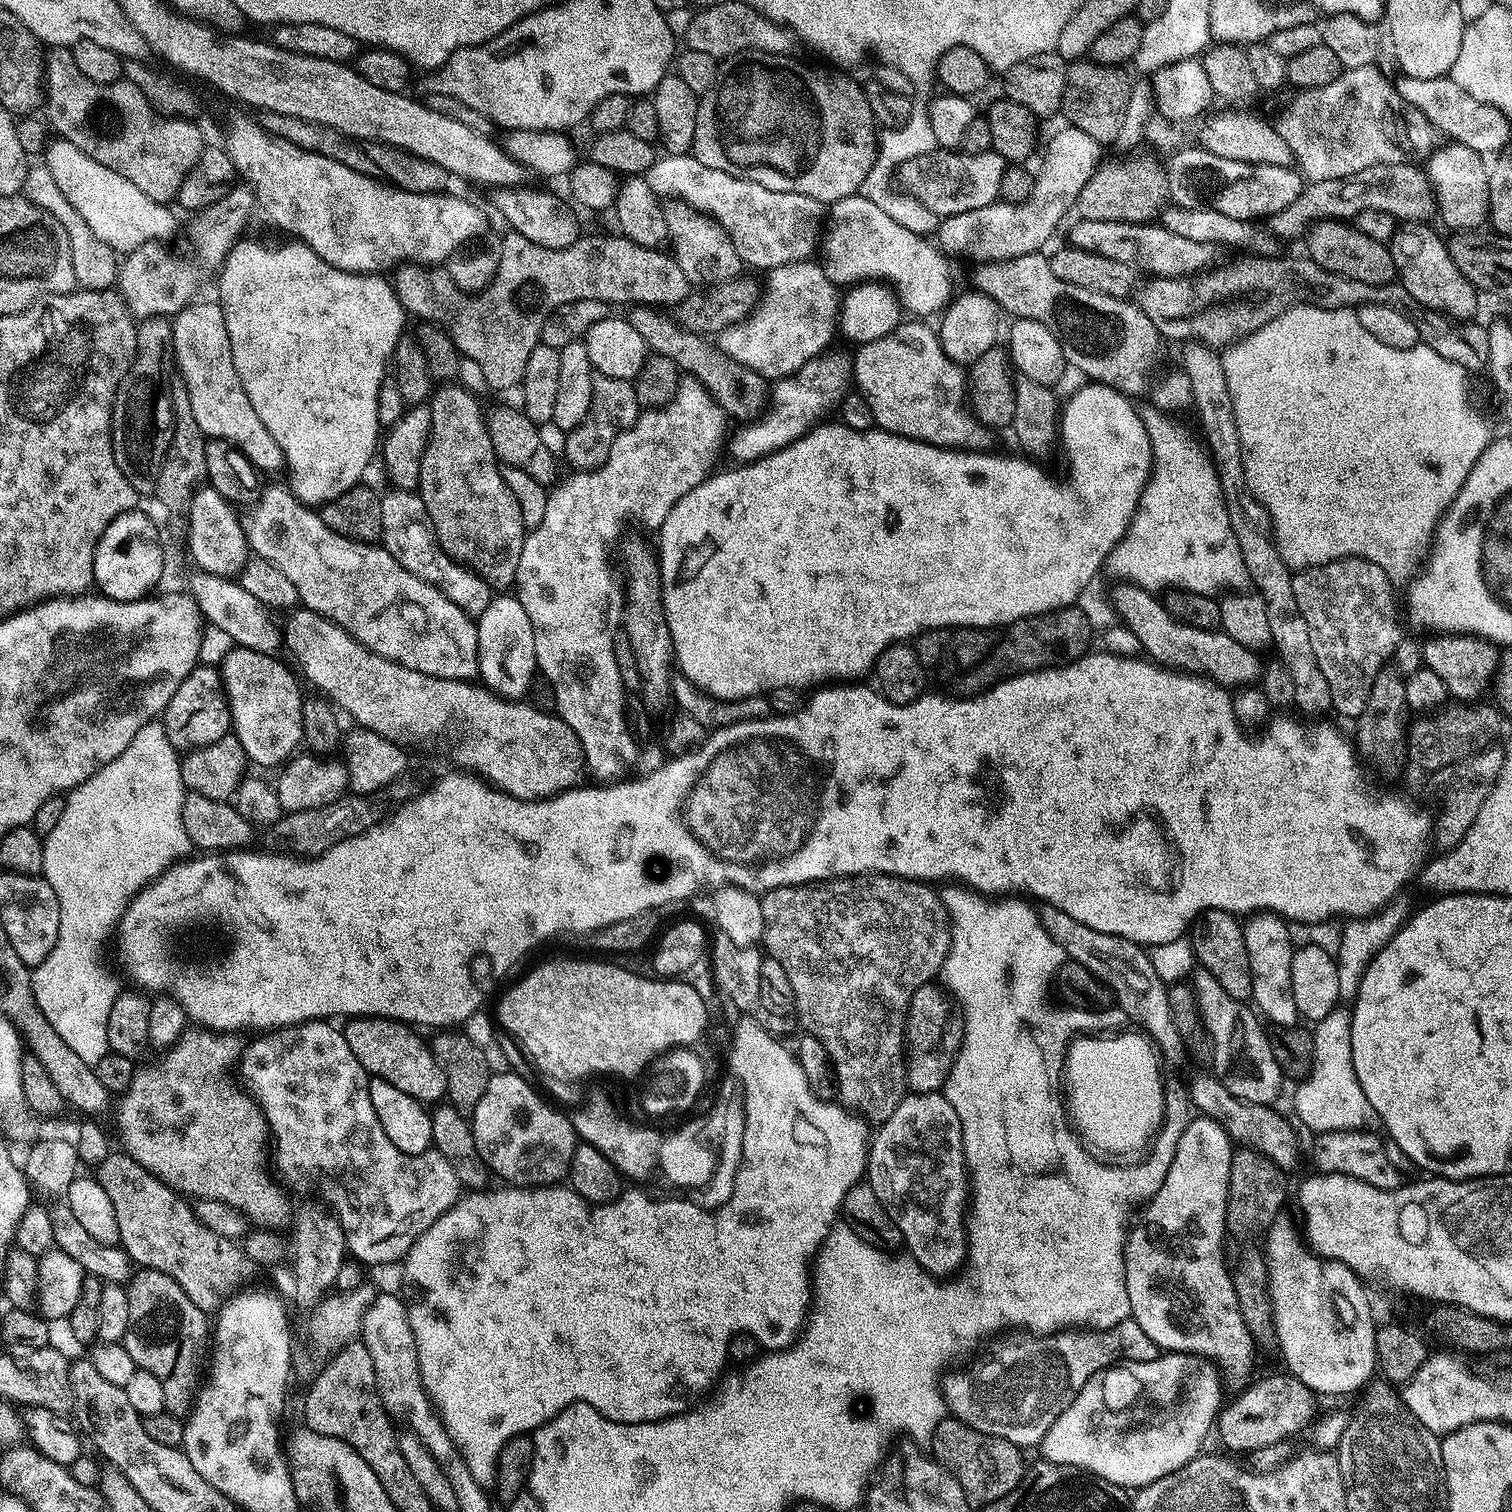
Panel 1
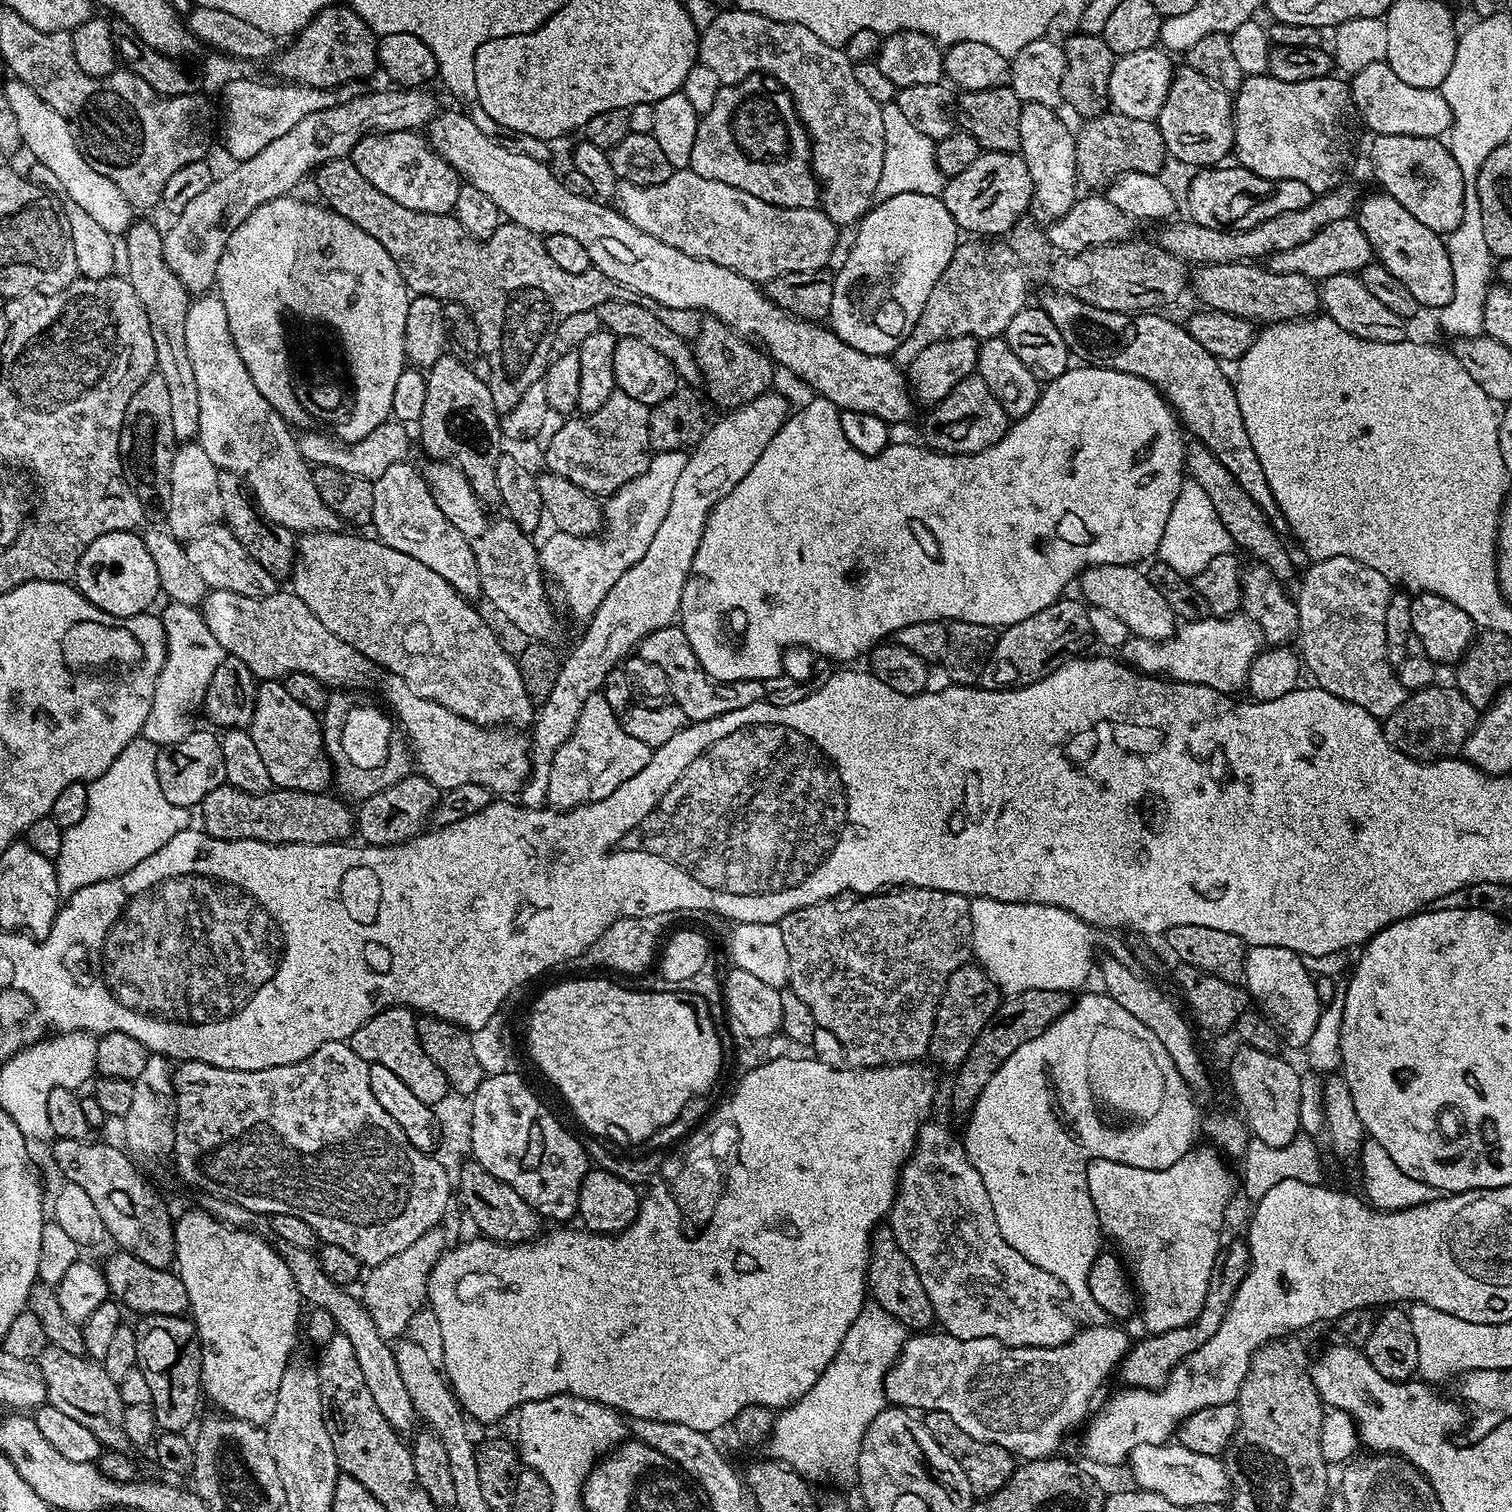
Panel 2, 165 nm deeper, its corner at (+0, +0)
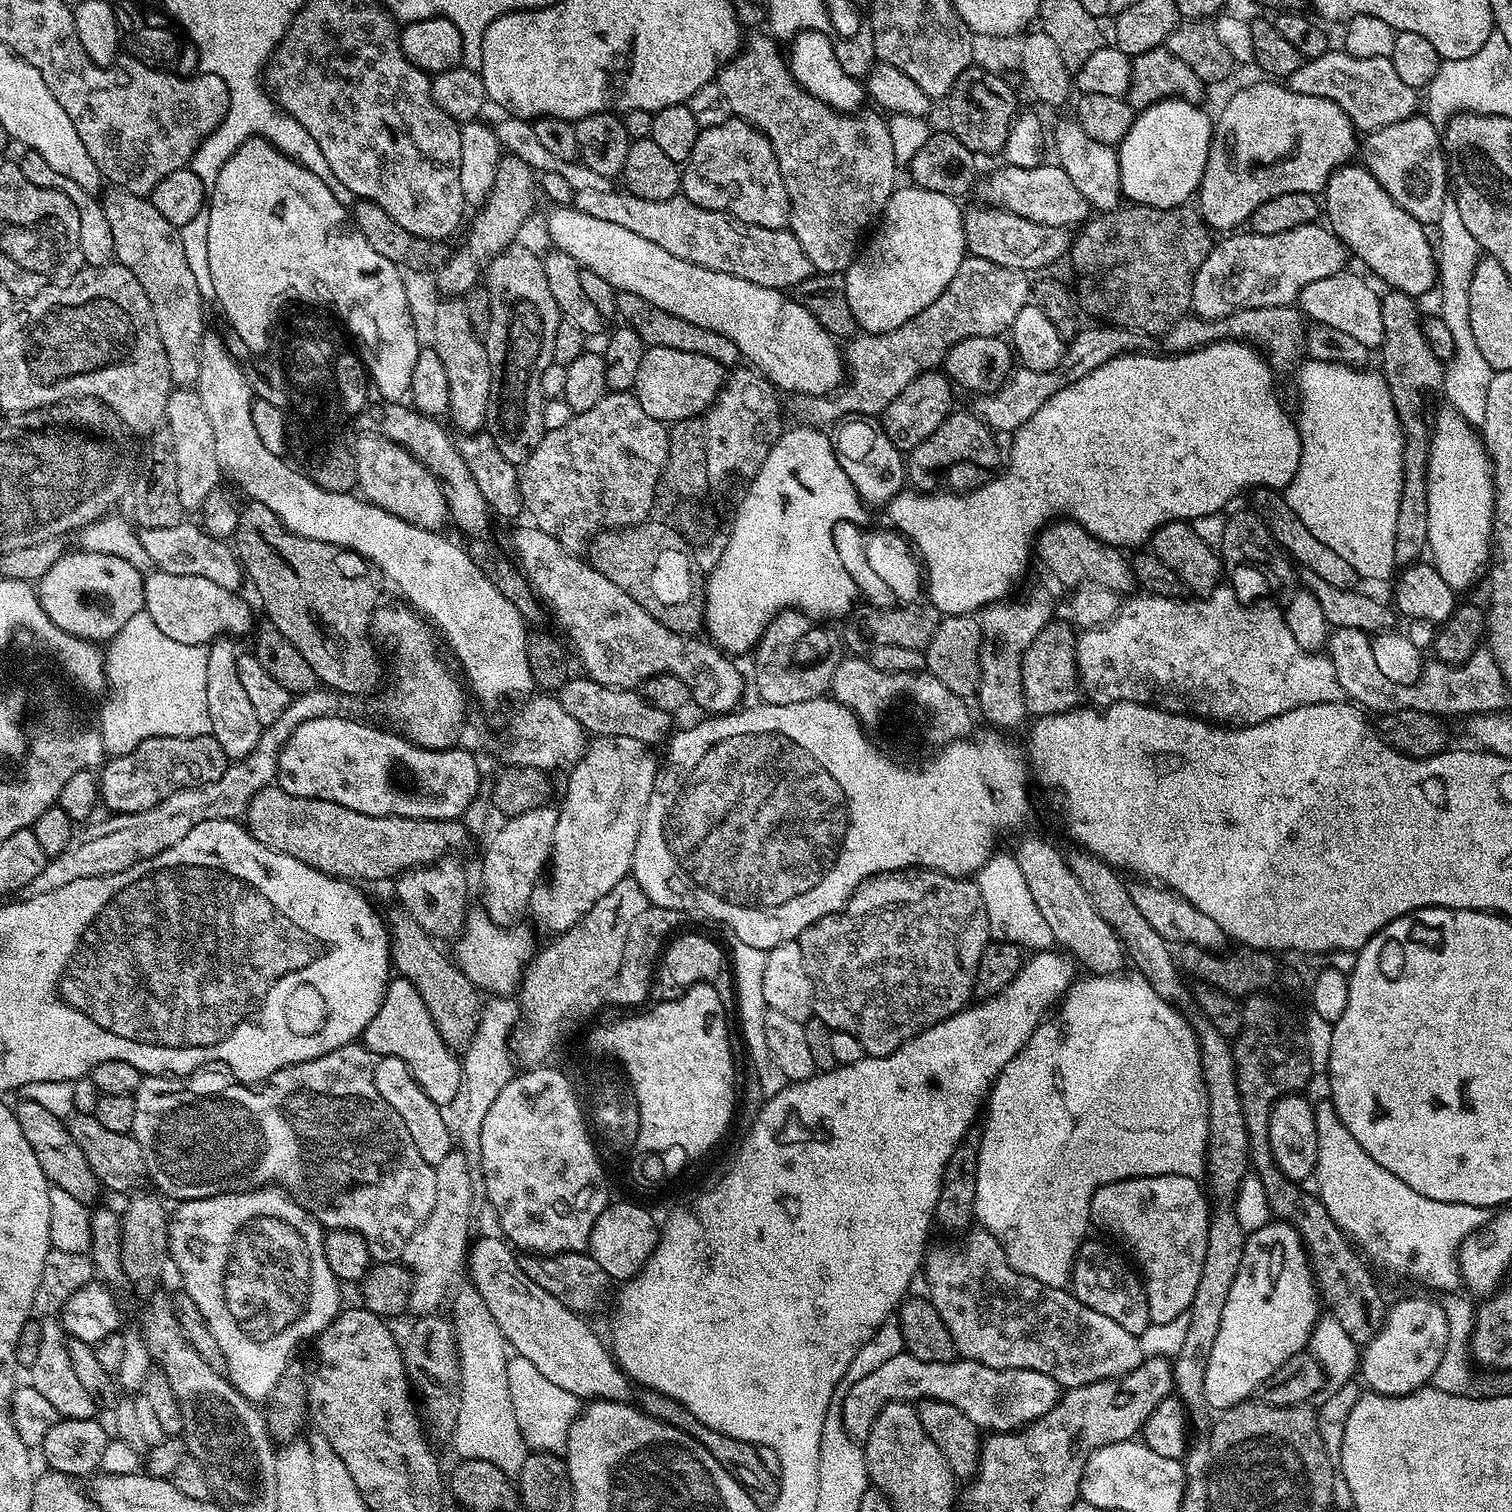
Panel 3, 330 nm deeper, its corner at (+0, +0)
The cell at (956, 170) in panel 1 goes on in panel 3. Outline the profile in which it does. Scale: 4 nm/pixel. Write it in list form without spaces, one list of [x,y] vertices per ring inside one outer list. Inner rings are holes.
[[[1041,162],[1034,168],[1018,168],[1000,166],[1000,169],[988,180],[984,188],[984,196],[989,205],[999,206],[1006,211],[1032,219],[1045,226],[1065,227],[1080,226],[1089,219],[1090,205],[1082,194],[1078,194],[1078,186],[1070,182],[1070,174],[1062,170],[1059,163]]]

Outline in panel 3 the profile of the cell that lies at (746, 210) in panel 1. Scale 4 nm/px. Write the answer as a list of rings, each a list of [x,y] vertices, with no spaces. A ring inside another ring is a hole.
[[[582,190],[576,193],[574,207],[590,218],[626,226],[626,230],[650,238],[650,242],[662,246],[662,250],[670,250],[670,254],[686,262],[706,266],[715,272],[734,274],[758,286],[791,290],[814,272],[810,258],[806,258],[806,250],[802,250],[802,242],[798,242],[788,228],[770,230],[747,224],[725,212],[694,206],[694,202],[682,194],[668,200],[647,200],[633,196],[627,190]]]

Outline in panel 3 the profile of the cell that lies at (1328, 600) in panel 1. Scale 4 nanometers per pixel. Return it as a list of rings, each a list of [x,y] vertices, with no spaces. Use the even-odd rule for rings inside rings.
[[[1335,629],[1328,637],[1326,655],[1338,674],[1338,682],[1342,686],[1344,696],[1369,713],[1387,714],[1418,710],[1431,712],[1432,715],[1441,718],[1471,718],[1477,714],[1496,714],[1507,709],[1504,707],[1508,704],[1510,689],[1489,649],[1484,646],[1477,647],[1464,664],[1440,664],[1440,672],[1425,670],[1418,682],[1413,684],[1395,684],[1390,682],[1390,678],[1385,678],[1382,670],[1378,670],[1378,665],[1374,662],[1372,636],[1362,630]]]

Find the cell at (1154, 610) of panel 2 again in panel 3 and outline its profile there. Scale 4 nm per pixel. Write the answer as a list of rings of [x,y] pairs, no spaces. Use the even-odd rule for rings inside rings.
[[[1067,518],[1057,519],[1040,529],[1038,533],[1038,560],[1048,567],[1048,572],[1068,590],[1074,590],[1079,584],[1098,584],[1114,590],[1118,594],[1133,591],[1132,566],[1121,549],[1113,544],[1102,542],[1090,534],[1080,524]]]

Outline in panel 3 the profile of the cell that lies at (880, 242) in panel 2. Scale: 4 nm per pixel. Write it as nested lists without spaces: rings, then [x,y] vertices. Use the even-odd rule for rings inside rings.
[[[912,184],[906,186],[892,193],[874,236],[844,272],[847,302],[857,327],[869,335],[897,329],[930,306],[954,278],[968,252],[959,201]]]

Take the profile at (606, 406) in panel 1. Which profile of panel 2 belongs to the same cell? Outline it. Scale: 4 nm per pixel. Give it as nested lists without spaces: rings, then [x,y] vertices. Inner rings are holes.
[[[617,390],[598,410],[565,419],[562,430],[558,430],[558,434],[550,438],[550,446],[543,449],[547,471],[593,494],[618,491],[646,467],[644,459],[650,452],[648,409],[649,405],[638,402],[638,398],[630,398],[630,394]]]

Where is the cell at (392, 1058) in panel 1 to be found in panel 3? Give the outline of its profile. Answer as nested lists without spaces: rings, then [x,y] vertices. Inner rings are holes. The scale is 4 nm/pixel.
[[[389,979],[378,1014],[374,1014],[364,1027],[362,1043],[373,1057],[402,1058],[410,1074],[414,1074],[414,1082],[426,1090],[426,1098],[430,1098],[430,1102],[441,1106],[454,1102],[454,1094],[458,1094],[458,1086],[462,1086],[461,1057],[442,1038],[442,1034],[438,1034],[438,1026],[434,1026],[434,1018],[430,1018],[430,1010],[426,1010],[422,994],[414,990],[409,980]]]

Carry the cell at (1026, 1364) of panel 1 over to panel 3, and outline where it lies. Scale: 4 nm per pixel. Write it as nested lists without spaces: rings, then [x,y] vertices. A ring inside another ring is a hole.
[[[902,1351],[892,1356],[889,1361],[883,1362],[873,1373],[864,1378],[849,1383],[848,1393],[844,1401],[838,1404],[838,1413],[844,1429],[857,1442],[864,1442],[870,1434],[871,1426],[875,1422],[876,1415],[884,1406],[892,1401],[919,1402],[925,1400],[937,1400],[938,1402],[950,1402],[950,1406],[958,1406],[970,1422],[974,1422],[977,1428],[994,1432],[1015,1432],[1017,1428],[1027,1428],[1042,1414],[1046,1414],[1062,1395],[1062,1389],[1056,1379],[1050,1374],[1042,1374],[1038,1370],[1026,1370],[1025,1368],[995,1368],[986,1366],[982,1362],[974,1362],[957,1358],[950,1362],[922,1362],[922,1358],[914,1358],[909,1352]]]

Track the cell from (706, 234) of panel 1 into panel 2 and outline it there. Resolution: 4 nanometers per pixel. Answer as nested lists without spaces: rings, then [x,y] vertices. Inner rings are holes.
[[[704,318],[700,322],[700,333],[694,341],[695,360],[700,368],[700,379],[702,381],[703,391],[708,391],[707,399],[717,404],[721,410],[731,410],[739,407],[741,404],[750,403],[752,399],[767,393],[773,386],[772,368],[774,361],[763,347],[757,346],[751,339],[739,336],[730,326],[726,326],[720,320],[715,318]]]

